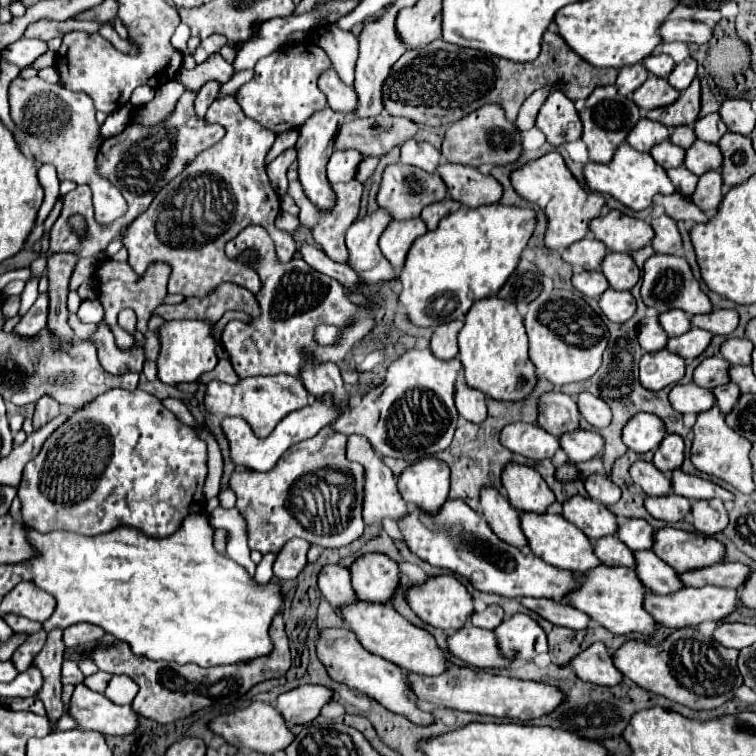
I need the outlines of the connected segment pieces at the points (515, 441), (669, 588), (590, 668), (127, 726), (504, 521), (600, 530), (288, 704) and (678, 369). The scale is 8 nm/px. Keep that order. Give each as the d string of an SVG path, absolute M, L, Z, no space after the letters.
M522 422L506 426L500 434L500 442L508 450L526 456L530 460L552 458L560 448L560 440L556 436L548 434L536 424L522 424Z
M642 550L634 554L636 554L636 572L650 592L672 594L684 588L676 570L672 570L672 566L660 560L652 550Z
M596 642L588 650L578 654L572 660L572 668L578 678L600 686L616 686L624 678L622 672L614 666L610 650L602 642Z
M82 682L74 690L68 714L78 720L80 730L96 730L108 736L126 736L138 726L138 714L132 706L116 706Z
M494 488L480 492L482 514L492 528L492 532L506 544L516 548L526 548L528 540L520 528L520 512L512 508L512 504Z
M574 496L564 502L564 514L574 526L578 526L590 540L598 540L602 536L614 536L618 530L616 516L600 502L590 498Z
M306 684L286 694L280 694L276 708L284 714L286 722L310 724L320 714L320 710L332 700L332 696L334 692L326 686Z
M668 348L644 354L640 360L640 382L646 390L658 392L670 384L676 384L686 374L686 362L682 356Z

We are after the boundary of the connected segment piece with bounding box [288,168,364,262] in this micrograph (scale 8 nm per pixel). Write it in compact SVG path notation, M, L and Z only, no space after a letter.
M294 168L288 170L288 180L290 180L290 186L288 186L288 194L294 198L296 206L300 208L300 222L304 226L308 226L312 230L312 236L314 236L314 242L324 250L324 254L334 260L334 262L348 262L348 248L344 244L344 234L348 230L348 226L358 218L358 212L360 212L360 200L362 200L362 190L364 186L356 179L351 180L348 183L332 184L332 190L336 194L336 206L332 206L330 210L320 210L316 204L312 204L304 190L302 190L302 184L298 180L298 172Z

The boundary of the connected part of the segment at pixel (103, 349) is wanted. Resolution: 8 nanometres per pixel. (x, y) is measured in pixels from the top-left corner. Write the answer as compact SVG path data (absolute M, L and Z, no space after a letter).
M100 322L98 330L88 338L96 350L98 350L98 358L100 364L106 372L110 374L126 374L126 372L142 372L142 364L144 364L144 350L142 344L146 340L144 334L136 334L136 344L130 350L122 350L118 348L114 334L110 330L108 324Z

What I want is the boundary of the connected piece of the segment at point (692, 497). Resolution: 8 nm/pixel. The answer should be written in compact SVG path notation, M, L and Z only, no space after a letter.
M682 470L672 472L672 486L674 486L674 494L680 494L680 496L688 498L690 502L712 500L712 498L720 498L722 502L734 500L734 494L724 490L722 486L718 486L718 484L714 484L710 480L698 478L698 476L684 474Z

